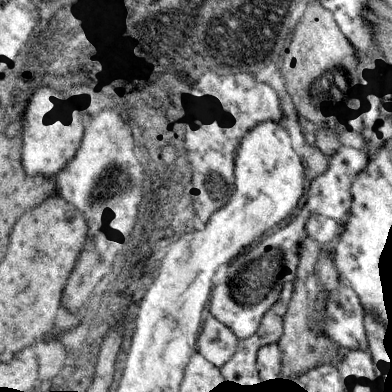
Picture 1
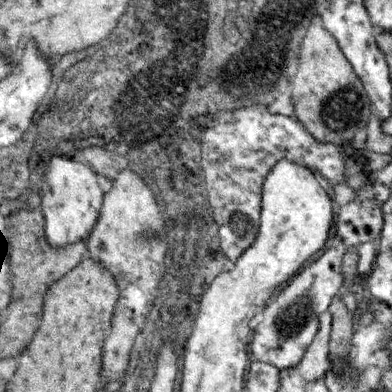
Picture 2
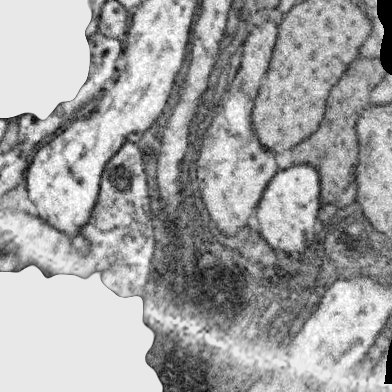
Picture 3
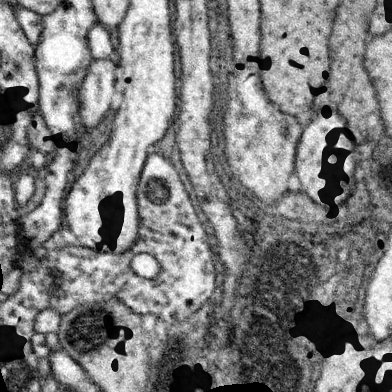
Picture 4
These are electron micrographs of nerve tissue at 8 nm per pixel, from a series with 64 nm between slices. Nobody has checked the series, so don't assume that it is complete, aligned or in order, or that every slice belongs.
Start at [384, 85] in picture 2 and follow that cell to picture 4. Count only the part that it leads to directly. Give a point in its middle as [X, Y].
[69, 374]

